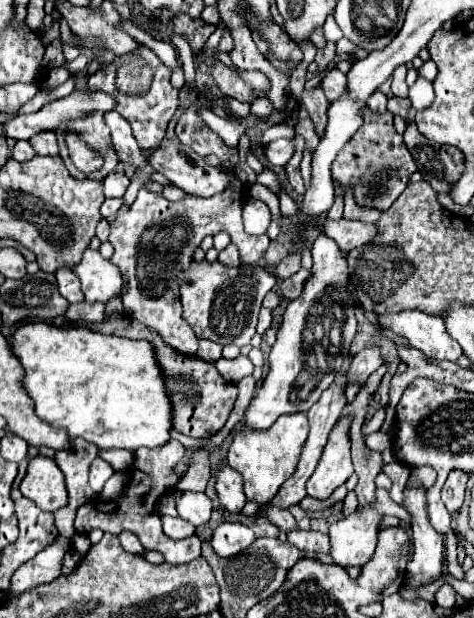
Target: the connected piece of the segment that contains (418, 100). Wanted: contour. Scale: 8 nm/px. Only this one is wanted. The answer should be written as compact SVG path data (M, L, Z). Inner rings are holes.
M417 76L415 84L409 88L409 100L415 110L423 110L433 102L433 84L423 76Z

